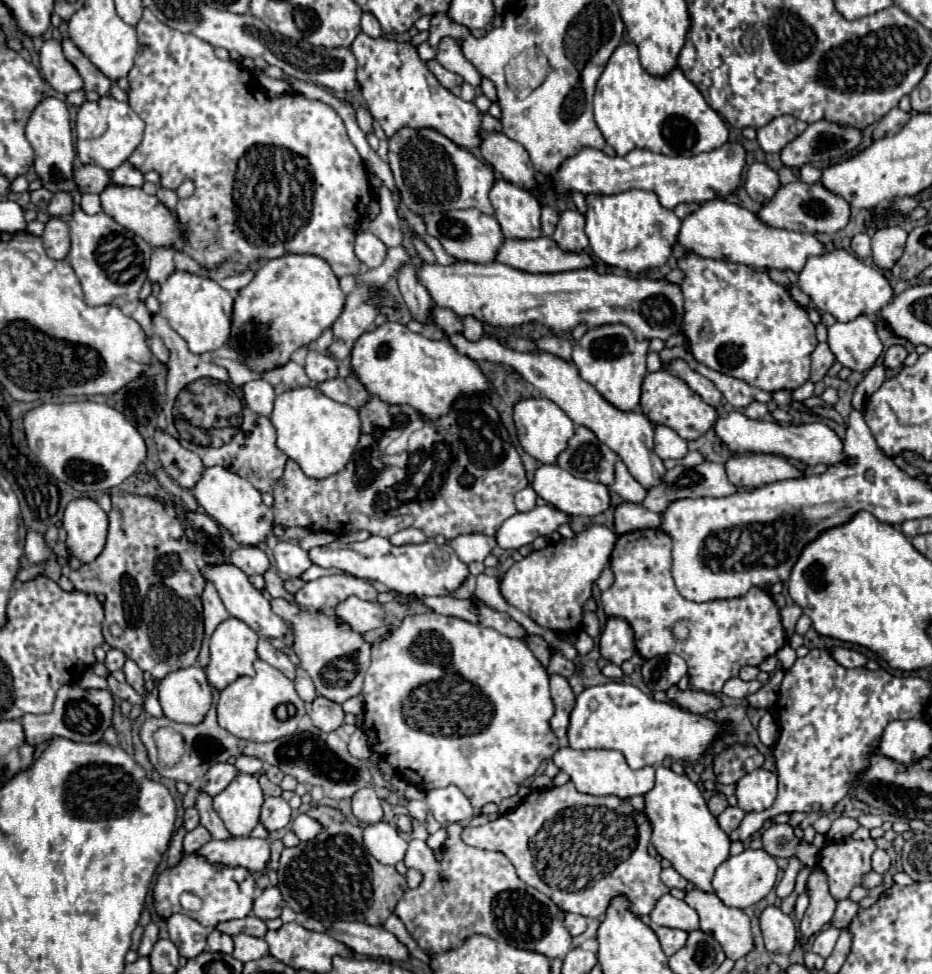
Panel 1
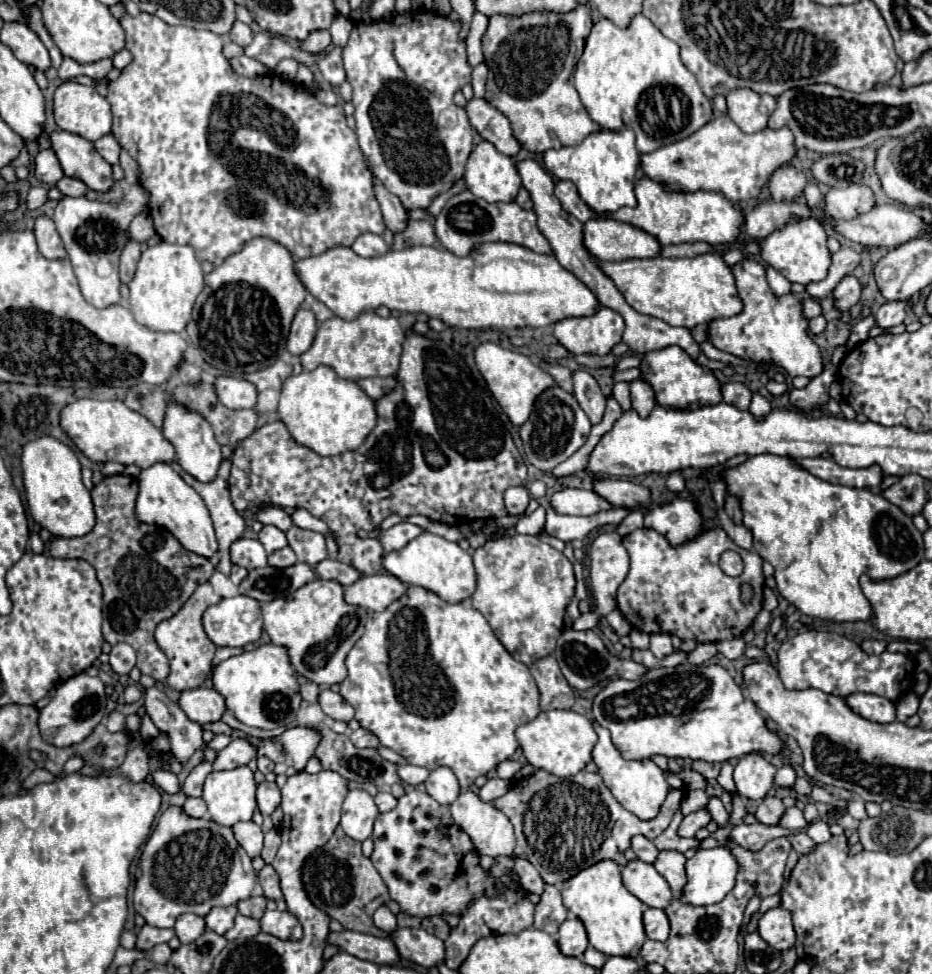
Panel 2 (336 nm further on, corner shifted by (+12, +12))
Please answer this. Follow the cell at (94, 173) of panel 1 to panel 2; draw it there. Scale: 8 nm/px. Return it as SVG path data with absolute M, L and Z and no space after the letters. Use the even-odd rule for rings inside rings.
M53 149L39 151L39 155L35 157L35 177L47 185L55 185L63 177L61 163Z

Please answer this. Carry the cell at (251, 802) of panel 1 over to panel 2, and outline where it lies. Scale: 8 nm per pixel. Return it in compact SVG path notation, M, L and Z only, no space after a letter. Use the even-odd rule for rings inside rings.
M237 767L231 771L209 773L209 777L205 779L205 785L203 785L203 801L207 803L209 819L219 825L227 825L227 827L231 827L239 821L251 821L251 815L257 809L255 787L257 787L257 783L255 783L253 771L249 767Z

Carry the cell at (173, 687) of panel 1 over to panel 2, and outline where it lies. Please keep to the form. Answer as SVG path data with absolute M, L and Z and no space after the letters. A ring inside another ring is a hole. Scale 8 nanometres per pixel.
M207 687L185 689L179 693L179 707L191 721L203 725L221 719L225 711L225 699L215 689Z

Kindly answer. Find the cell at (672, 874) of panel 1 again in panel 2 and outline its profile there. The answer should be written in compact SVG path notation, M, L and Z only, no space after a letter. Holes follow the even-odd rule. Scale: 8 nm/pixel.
M643 835L633 837L631 849L633 849L635 855L637 855L641 861L645 861L645 863L655 863L655 859L657 859L657 855L659 855L657 847L655 847L649 839L645 839Z

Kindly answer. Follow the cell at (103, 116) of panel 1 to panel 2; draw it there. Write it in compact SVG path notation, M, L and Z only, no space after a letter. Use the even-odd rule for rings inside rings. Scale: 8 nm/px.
M65 81L57 87L55 103L53 103L53 115L55 115L55 123L59 129L81 135L89 141L97 141L103 135L109 135L111 125L113 125L113 113L111 113L111 105L107 103L107 99L101 97L95 91L95 87L79 85L75 81Z

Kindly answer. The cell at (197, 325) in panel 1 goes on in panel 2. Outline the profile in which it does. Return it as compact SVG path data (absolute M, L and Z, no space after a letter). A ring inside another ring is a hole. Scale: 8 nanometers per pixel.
M157 243L141 253L137 273L129 283L129 305L135 319L153 331L173 331L183 333L189 323L197 295L203 289L203 269L195 257L195 249L189 245Z

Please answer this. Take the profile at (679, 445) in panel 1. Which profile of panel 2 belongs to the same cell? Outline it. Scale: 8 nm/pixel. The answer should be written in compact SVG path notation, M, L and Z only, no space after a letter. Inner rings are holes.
M637 379L631 383L631 401L633 401L633 409L641 417L647 417L655 407L655 393L645 381Z

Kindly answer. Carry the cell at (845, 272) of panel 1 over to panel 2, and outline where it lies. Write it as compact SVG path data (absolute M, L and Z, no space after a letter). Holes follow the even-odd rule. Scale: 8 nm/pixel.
M803 219L797 223L789 223L783 229L777 229L775 233L771 233L761 241L761 247L763 247L761 257L767 261L767 265L775 267L791 283L809 285L815 281L823 281L827 277L831 253L827 249L825 229L815 219Z

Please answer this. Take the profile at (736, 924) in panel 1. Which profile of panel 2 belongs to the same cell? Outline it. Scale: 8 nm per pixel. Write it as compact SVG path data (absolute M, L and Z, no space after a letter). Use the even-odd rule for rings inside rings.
M661 851L657 861L653 863L655 869L665 877L665 881L669 883L671 891L675 897L679 897L685 889L685 857L683 853L677 853L677 851Z

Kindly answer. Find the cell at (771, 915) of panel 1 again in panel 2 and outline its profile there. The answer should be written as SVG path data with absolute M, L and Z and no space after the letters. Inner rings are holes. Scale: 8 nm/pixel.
M783 907L769 909L765 915L761 915L757 931L773 949L785 951L795 945L795 931L793 931L793 923L791 923L791 913Z

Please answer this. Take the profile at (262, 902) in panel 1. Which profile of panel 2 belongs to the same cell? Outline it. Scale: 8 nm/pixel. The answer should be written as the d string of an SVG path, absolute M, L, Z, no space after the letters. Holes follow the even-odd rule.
M265 865L259 871L259 885L261 885L261 891L267 899L273 899L273 901L283 899L283 893L279 889L279 875L271 865Z

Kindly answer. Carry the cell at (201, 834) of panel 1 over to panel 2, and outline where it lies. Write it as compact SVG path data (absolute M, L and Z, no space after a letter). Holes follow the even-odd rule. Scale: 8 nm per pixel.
M189 797L183 805L183 811L189 815L189 817L195 817L195 819L201 819L201 817L207 817L207 805L203 799L193 799Z

